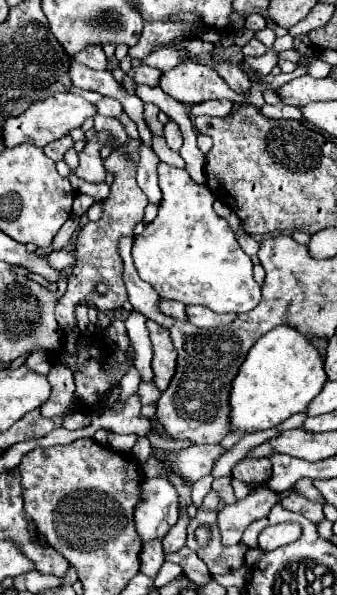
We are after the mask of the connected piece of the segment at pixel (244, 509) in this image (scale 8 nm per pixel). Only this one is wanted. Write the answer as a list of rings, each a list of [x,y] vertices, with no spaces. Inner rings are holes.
[[[256,487],[250,491],[250,495],[242,501],[236,501],[232,505],[226,505],[218,515],[218,525],[222,531],[222,543],[234,545],[242,539],[244,529],[262,517],[268,515],[268,511],[282,501],[278,491]]]

